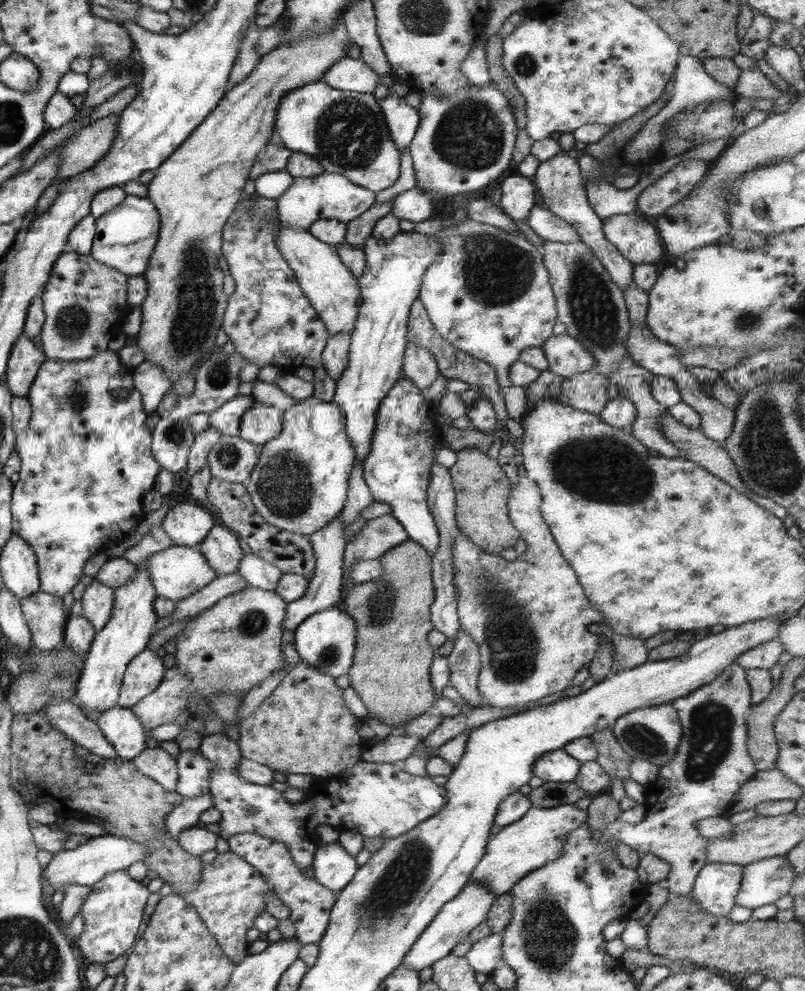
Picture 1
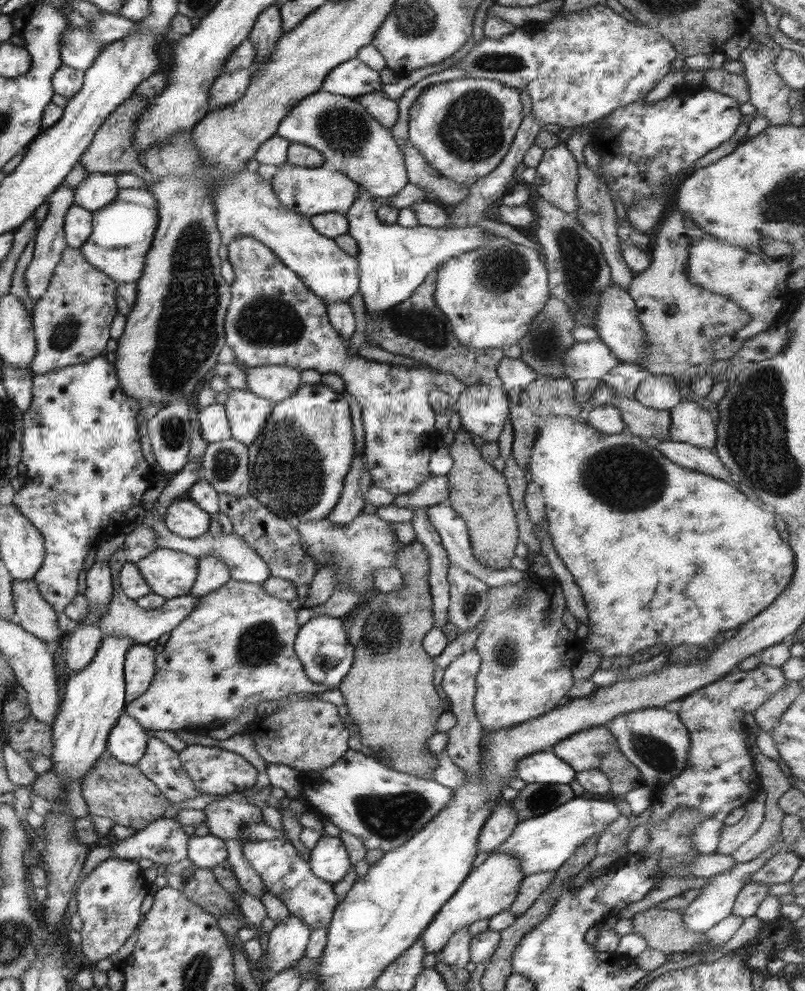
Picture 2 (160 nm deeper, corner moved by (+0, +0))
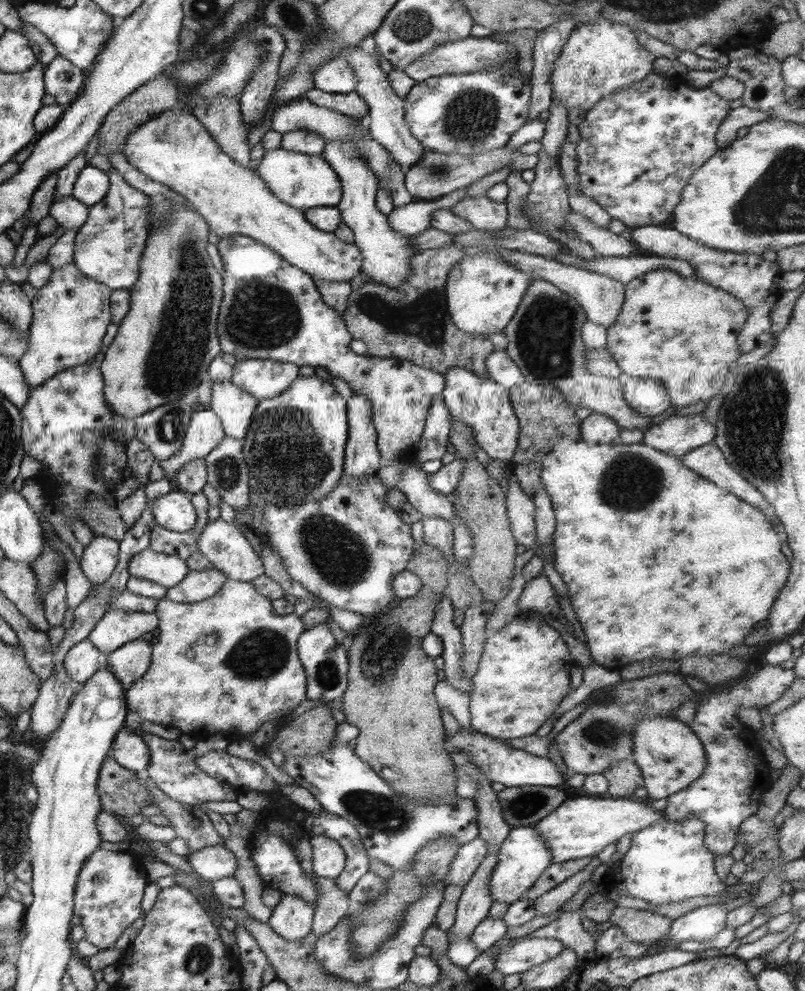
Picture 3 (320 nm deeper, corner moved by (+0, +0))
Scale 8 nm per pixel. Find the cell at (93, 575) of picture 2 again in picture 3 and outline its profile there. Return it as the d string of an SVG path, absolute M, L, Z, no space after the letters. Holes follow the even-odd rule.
M95 535L83 547L78 565L91 584L107 580L118 561L118 542L107 536Z

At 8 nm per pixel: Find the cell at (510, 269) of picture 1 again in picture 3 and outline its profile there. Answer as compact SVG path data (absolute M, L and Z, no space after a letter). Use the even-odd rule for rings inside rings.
M489 252L464 254L461 261L451 268L445 282L446 307L450 320L458 330L467 334L483 336L499 334L507 326L509 318L513 317L513 312L517 310L517 303L521 300L521 296L531 280L533 280L531 275L513 269L507 261L501 259L501 256Z

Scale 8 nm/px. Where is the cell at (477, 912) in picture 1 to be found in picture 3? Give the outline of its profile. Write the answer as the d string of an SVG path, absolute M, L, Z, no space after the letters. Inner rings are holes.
M518 826L510 829L507 838L501 844L497 865L489 881L489 894L492 902L501 901L510 905L514 900L519 899L519 895L526 892L537 881L545 868L550 866L551 861L549 847L538 830L532 826Z

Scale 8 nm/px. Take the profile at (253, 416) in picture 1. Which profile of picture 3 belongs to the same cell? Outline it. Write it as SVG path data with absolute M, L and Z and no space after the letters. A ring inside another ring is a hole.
M223 380L211 382L208 404L219 419L224 436L243 440L257 400Z

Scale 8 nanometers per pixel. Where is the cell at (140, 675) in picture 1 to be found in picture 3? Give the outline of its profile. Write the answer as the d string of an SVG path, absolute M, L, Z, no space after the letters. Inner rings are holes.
M141 637L106 654L106 668L125 690L148 669L152 646Z

